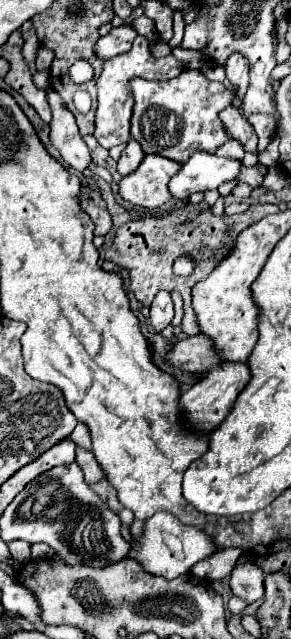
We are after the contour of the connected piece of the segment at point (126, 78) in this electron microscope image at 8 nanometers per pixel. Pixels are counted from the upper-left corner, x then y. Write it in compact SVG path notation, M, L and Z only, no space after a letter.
M138 36L134 40L134 46L130 52L120 54L112 60L106 60L102 66L102 74L96 78L96 90L98 90L98 108L96 108L96 120L94 120L94 138L98 144L106 150L118 144L126 144L131 139L130 120L134 105L129 81L136 76L142 76L146 80L168 80L176 78L184 70L184 64L176 60L174 56L166 58L154 58L150 54L148 40L144 36Z

